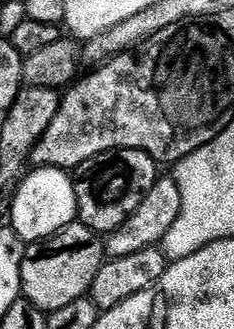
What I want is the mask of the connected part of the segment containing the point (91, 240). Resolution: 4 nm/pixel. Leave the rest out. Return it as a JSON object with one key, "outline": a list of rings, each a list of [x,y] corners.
{"outline":[[[81,221],[70,223],[52,237],[27,246],[20,269],[22,295],[41,311],[64,309],[62,303],[72,305],[70,299],[76,301],[74,295],[79,299],[89,296],[92,281],[96,281],[96,273],[100,273],[107,258],[106,245],[99,232]]]}

